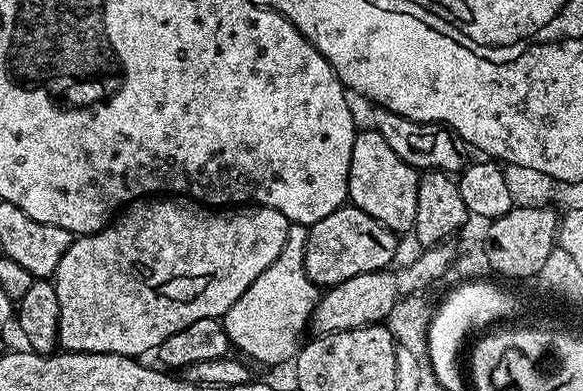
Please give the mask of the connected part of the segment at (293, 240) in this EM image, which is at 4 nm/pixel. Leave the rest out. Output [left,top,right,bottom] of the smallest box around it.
[223,223,319,364]

